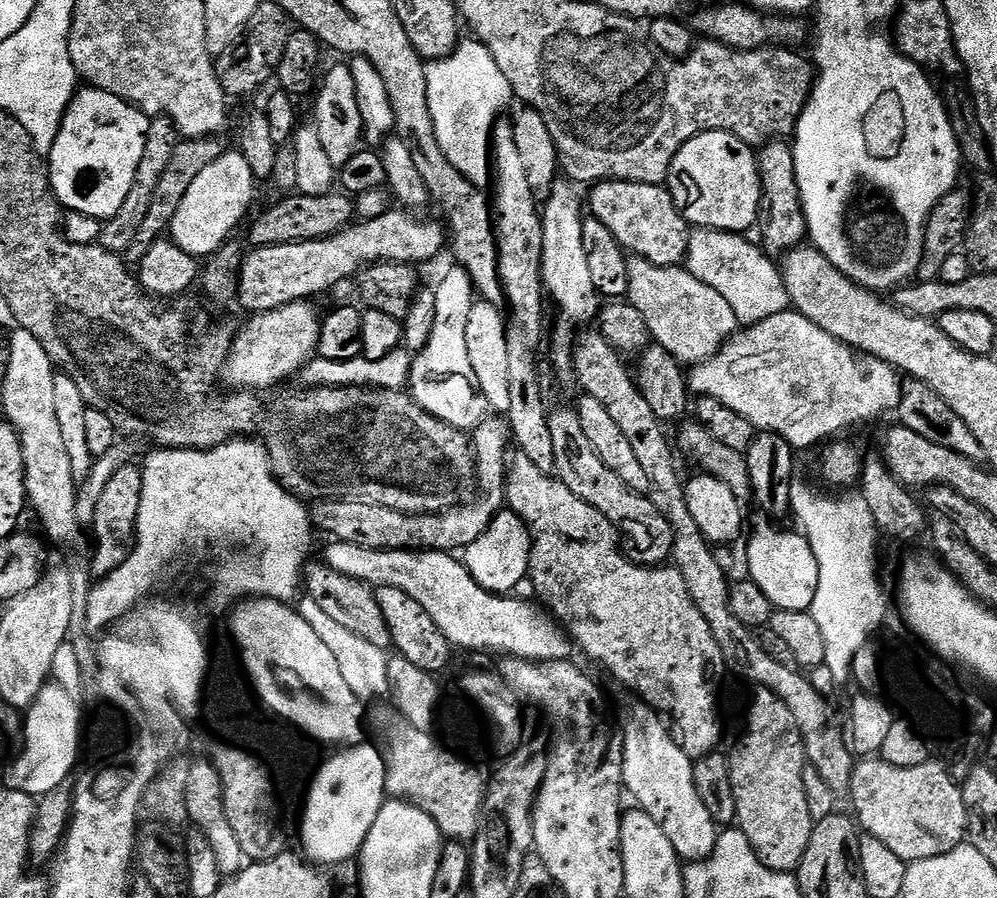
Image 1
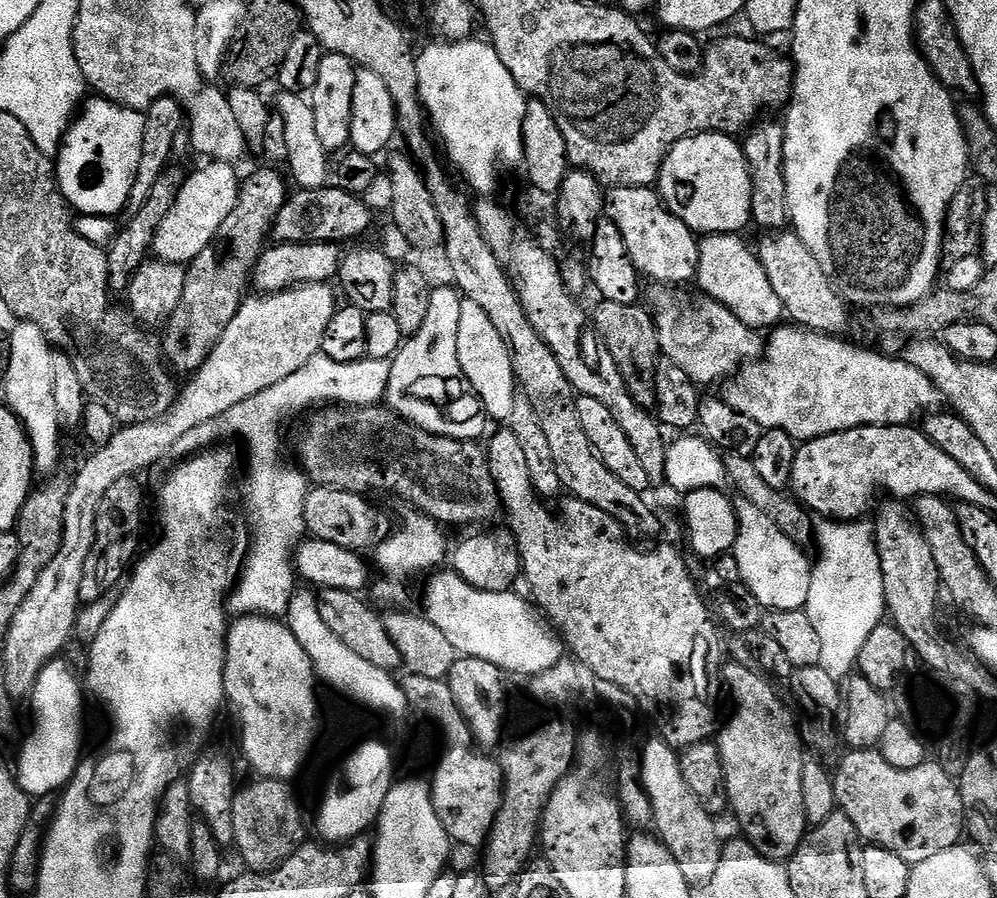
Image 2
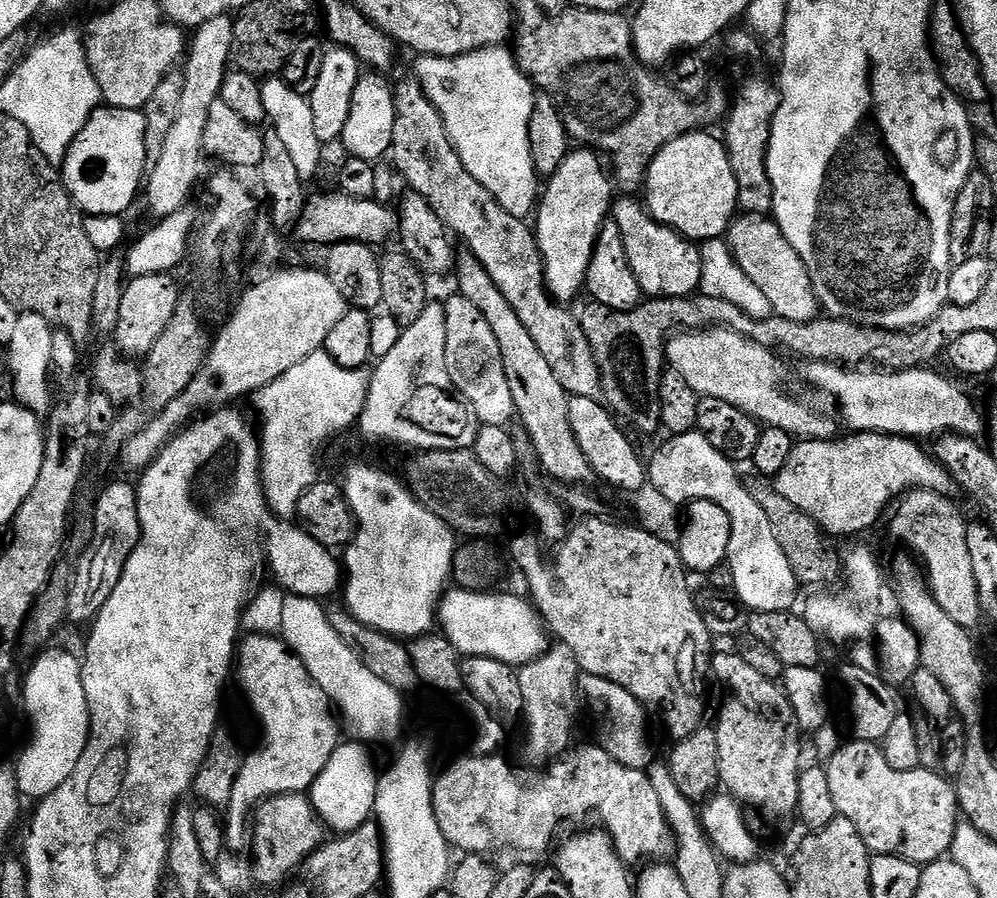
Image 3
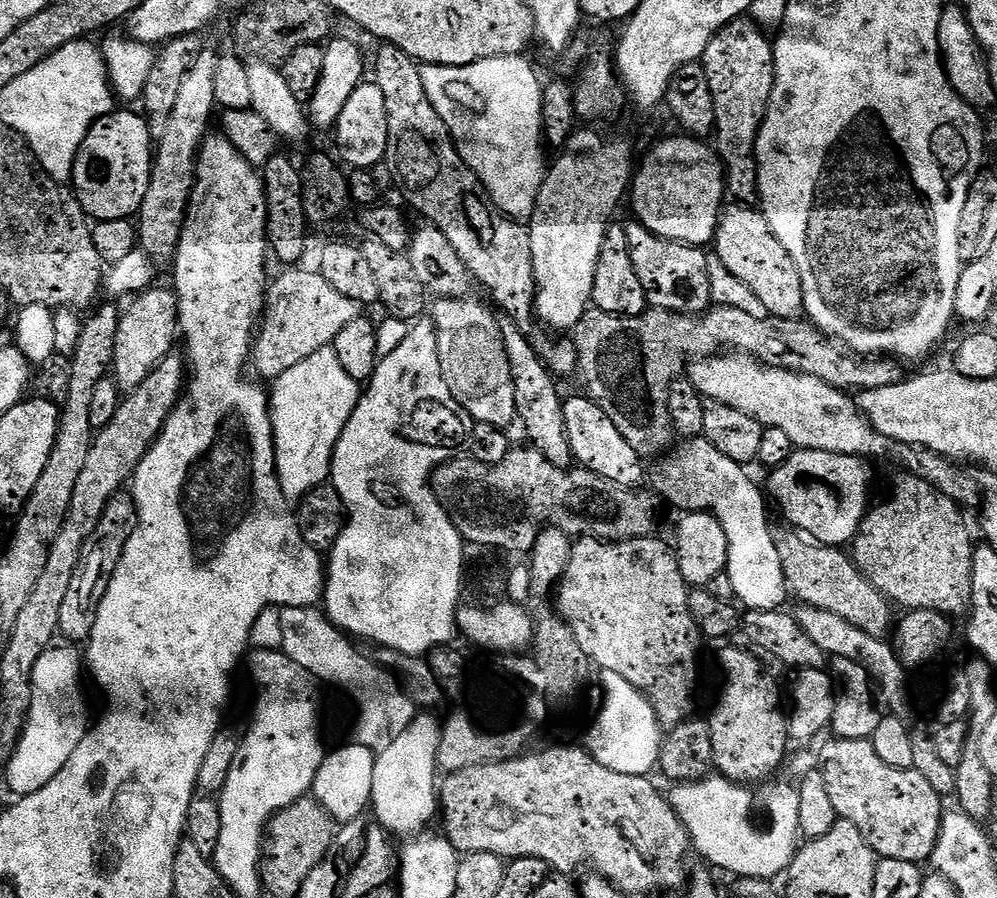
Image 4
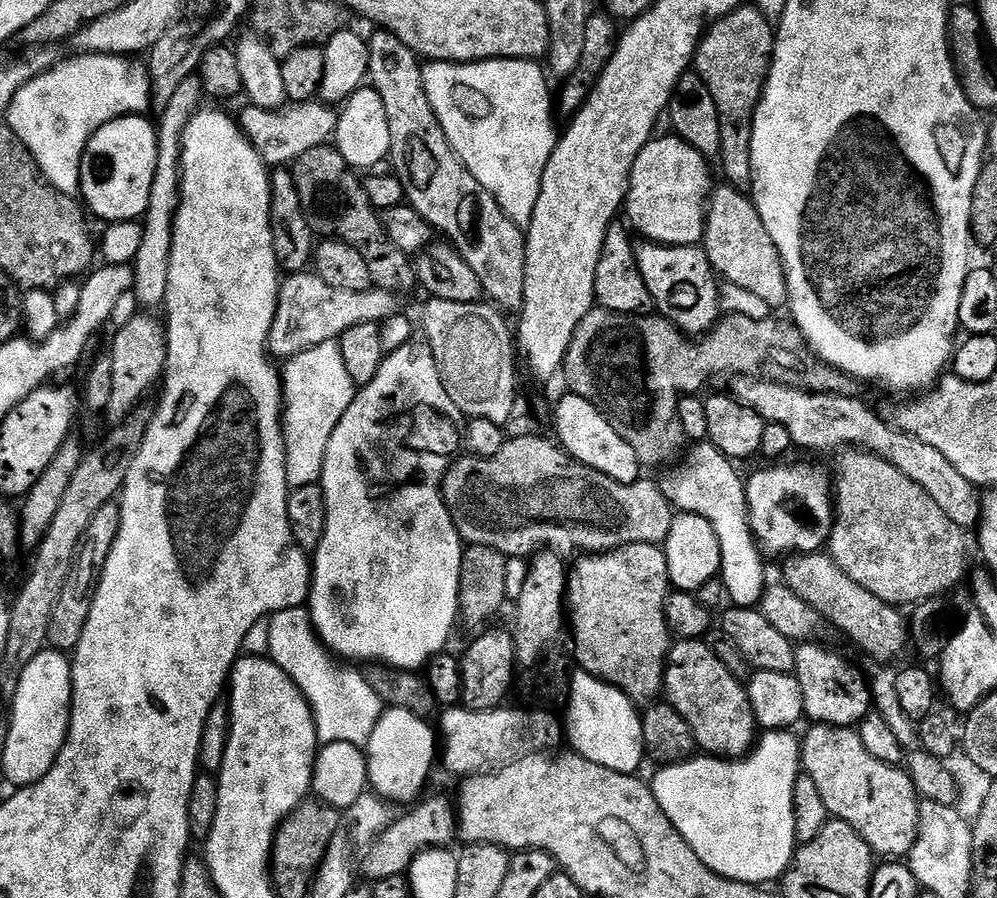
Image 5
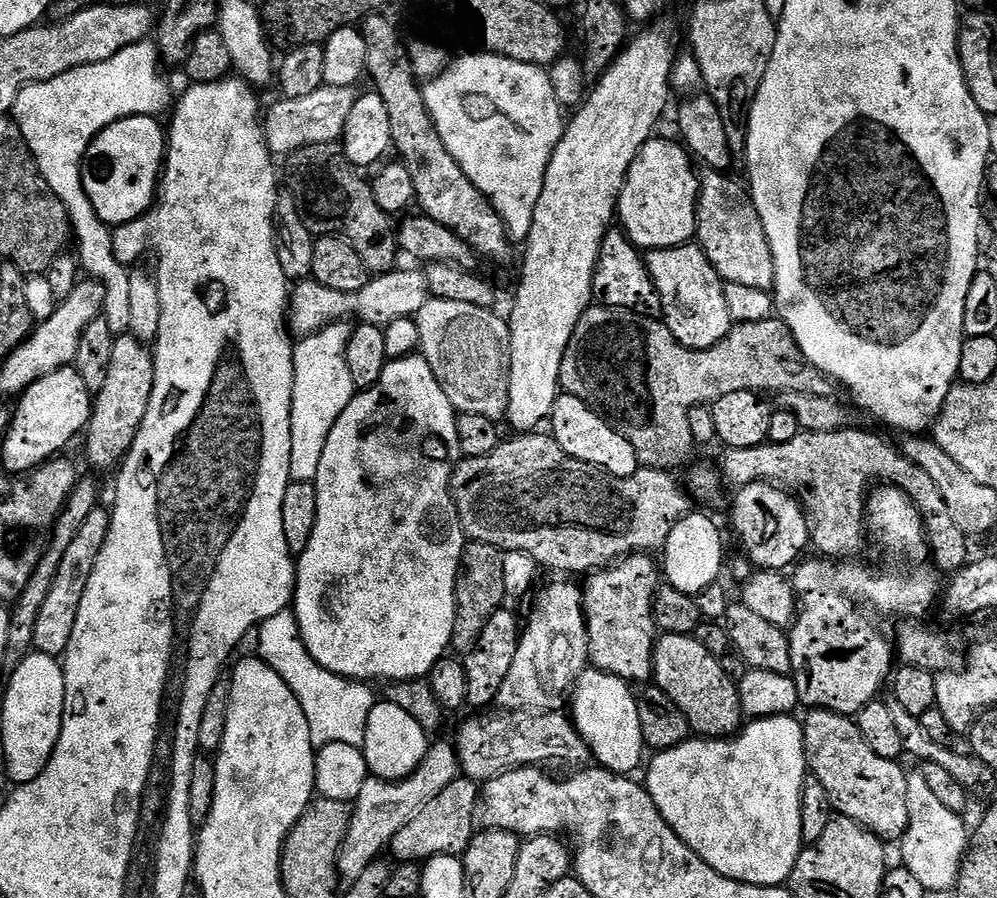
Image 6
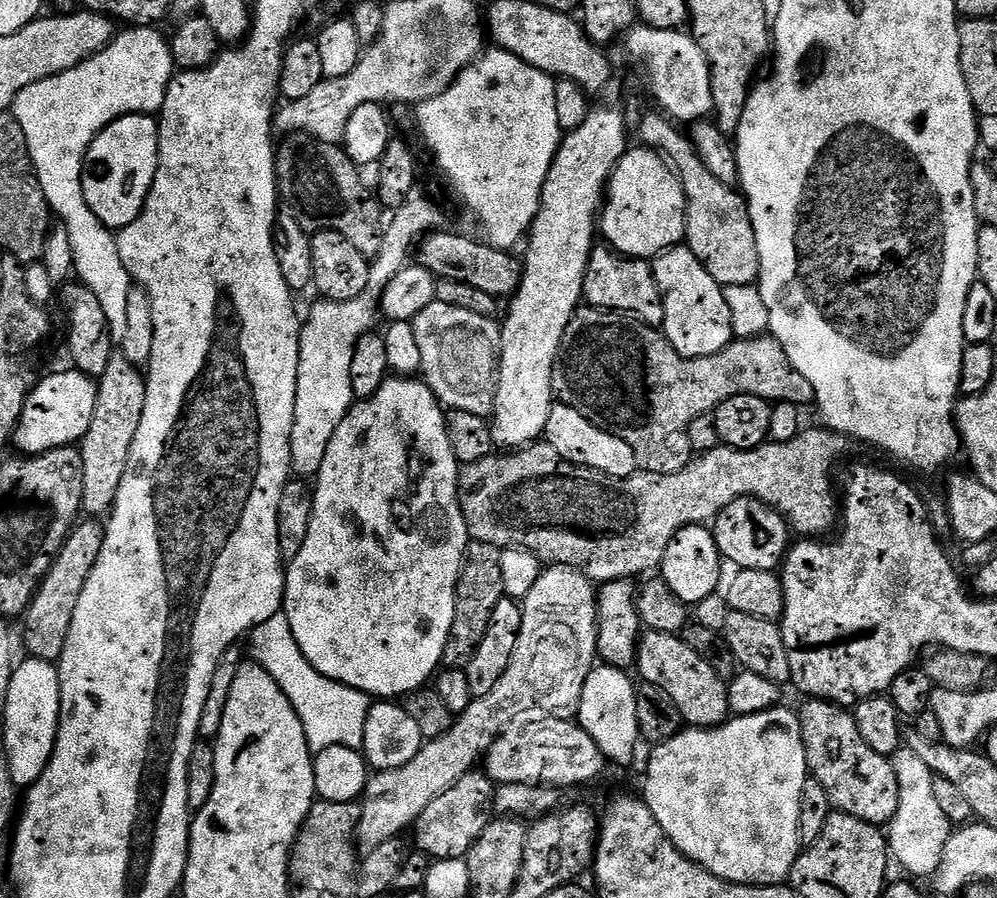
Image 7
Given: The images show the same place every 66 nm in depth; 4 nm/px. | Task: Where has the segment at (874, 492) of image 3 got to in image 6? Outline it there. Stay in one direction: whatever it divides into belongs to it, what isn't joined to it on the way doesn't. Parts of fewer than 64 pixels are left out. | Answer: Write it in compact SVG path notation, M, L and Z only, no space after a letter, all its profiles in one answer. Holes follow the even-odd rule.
M767 482L747 484L745 488L736 488L734 494L732 532L736 535L741 550L745 552L741 553L749 565L765 572L784 572L791 569L805 555L803 552L810 548L804 505L793 493Z

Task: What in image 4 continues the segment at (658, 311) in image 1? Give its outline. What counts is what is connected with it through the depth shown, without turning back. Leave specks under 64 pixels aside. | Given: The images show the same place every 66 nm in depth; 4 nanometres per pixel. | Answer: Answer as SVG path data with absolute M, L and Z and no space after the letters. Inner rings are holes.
M729 351L727 354L702 356L687 365L686 375L703 394L705 400L726 402L742 414L750 414L765 428L780 428L790 438L793 449L830 450L832 454L851 456L893 456L905 464L911 475L930 482L946 498L950 498L961 509L969 510L981 503L980 488L975 479L963 472L959 463L949 457L939 456L928 448L917 448L910 444L897 444L883 436L860 413L857 401L847 392L822 382L822 378L803 376L785 368L775 368L755 360L745 352Z

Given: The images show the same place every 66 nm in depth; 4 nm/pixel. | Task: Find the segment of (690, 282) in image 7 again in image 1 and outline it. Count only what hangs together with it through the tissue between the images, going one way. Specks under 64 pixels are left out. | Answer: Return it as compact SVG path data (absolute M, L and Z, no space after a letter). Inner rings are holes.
M601 180L591 185L590 192L591 215L602 222L614 238L618 238L625 252L646 258L646 262L654 262L654 266L674 268L687 261L690 225L678 210L667 187L629 180Z

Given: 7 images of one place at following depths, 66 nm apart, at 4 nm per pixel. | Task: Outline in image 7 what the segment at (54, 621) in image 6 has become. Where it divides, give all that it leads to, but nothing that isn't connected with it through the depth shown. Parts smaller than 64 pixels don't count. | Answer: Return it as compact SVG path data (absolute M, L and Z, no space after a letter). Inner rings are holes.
M84 518L68 533L62 550L54 558L50 570L40 583L40 589L32 597L28 611L22 617L24 648L29 657L59 661L66 646L66 634L70 634L70 622L74 622L78 598L82 598L82 590L86 586L86 578L90 578L90 570L94 570L94 562L98 562L98 554L102 554L104 530L105 525L99 519Z

